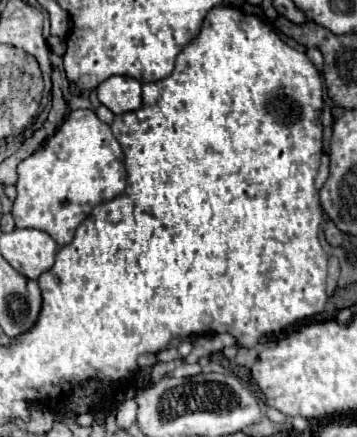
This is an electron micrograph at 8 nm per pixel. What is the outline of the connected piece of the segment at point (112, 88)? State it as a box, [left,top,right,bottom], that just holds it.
[98,76,142,114]

